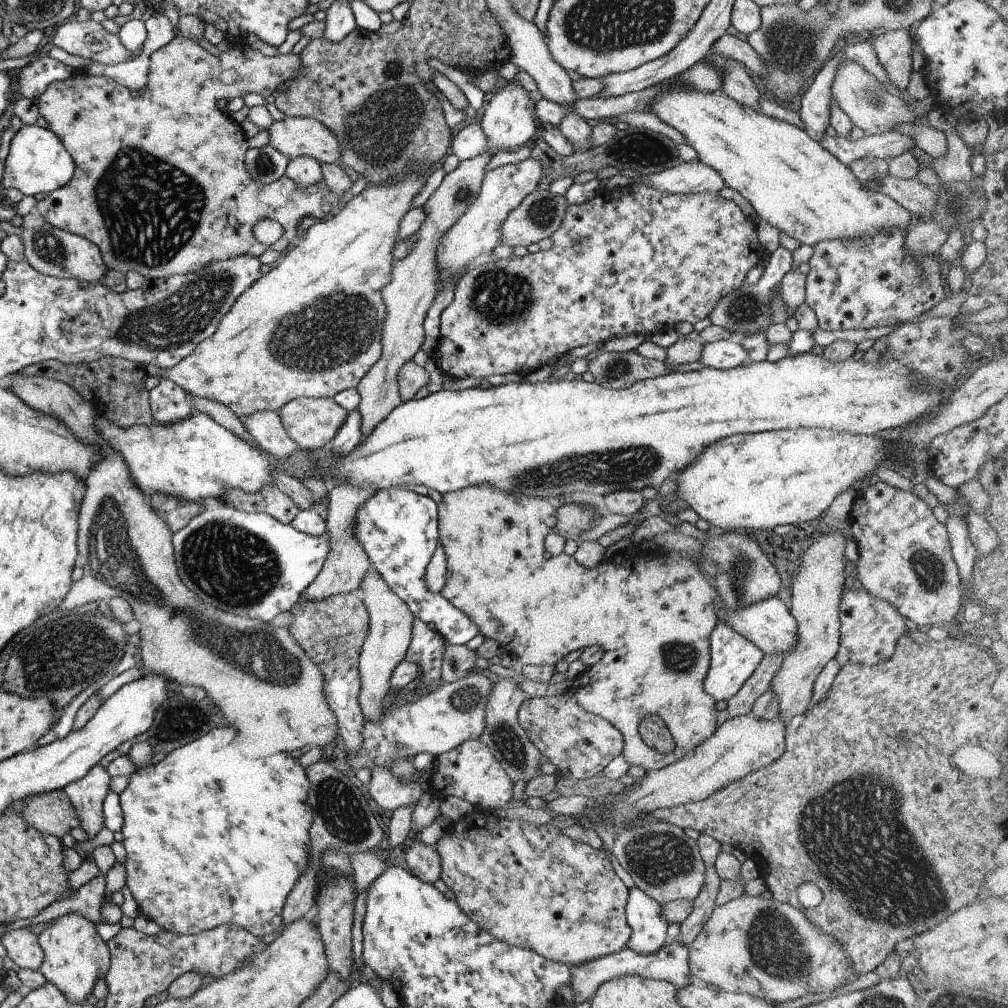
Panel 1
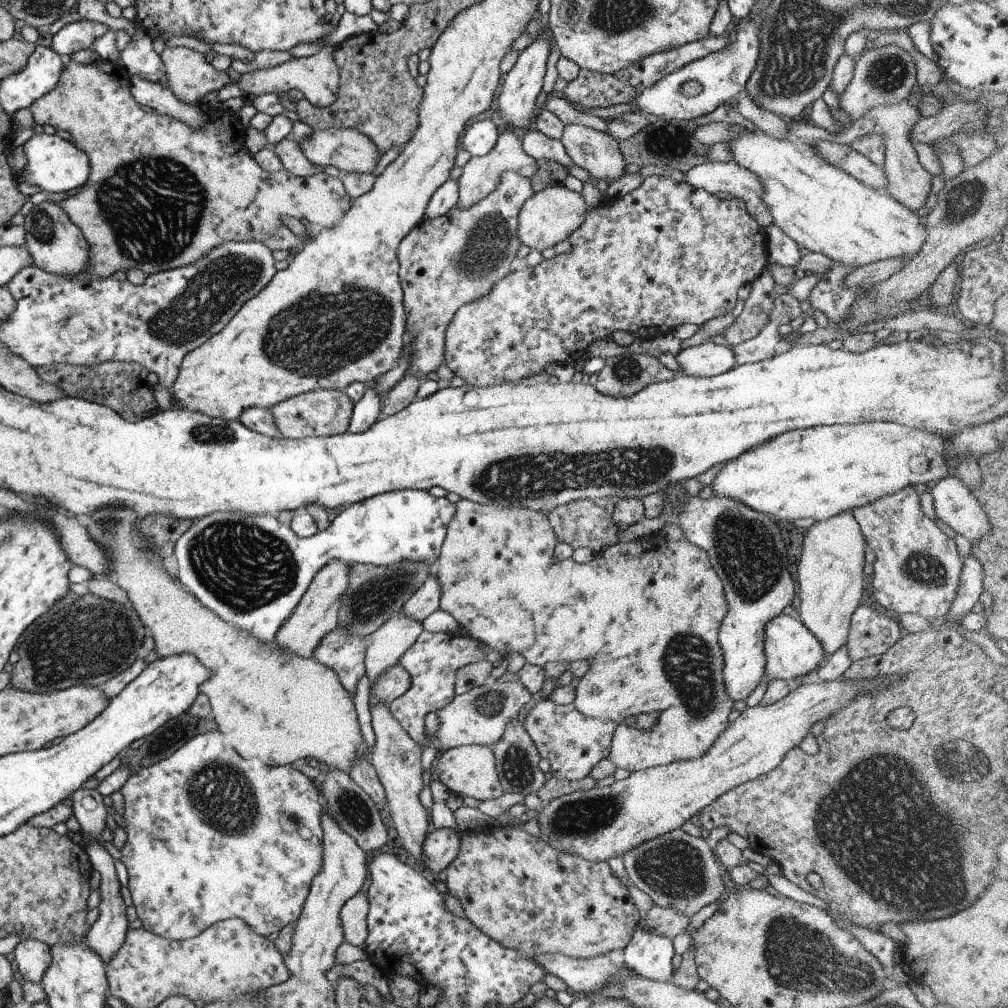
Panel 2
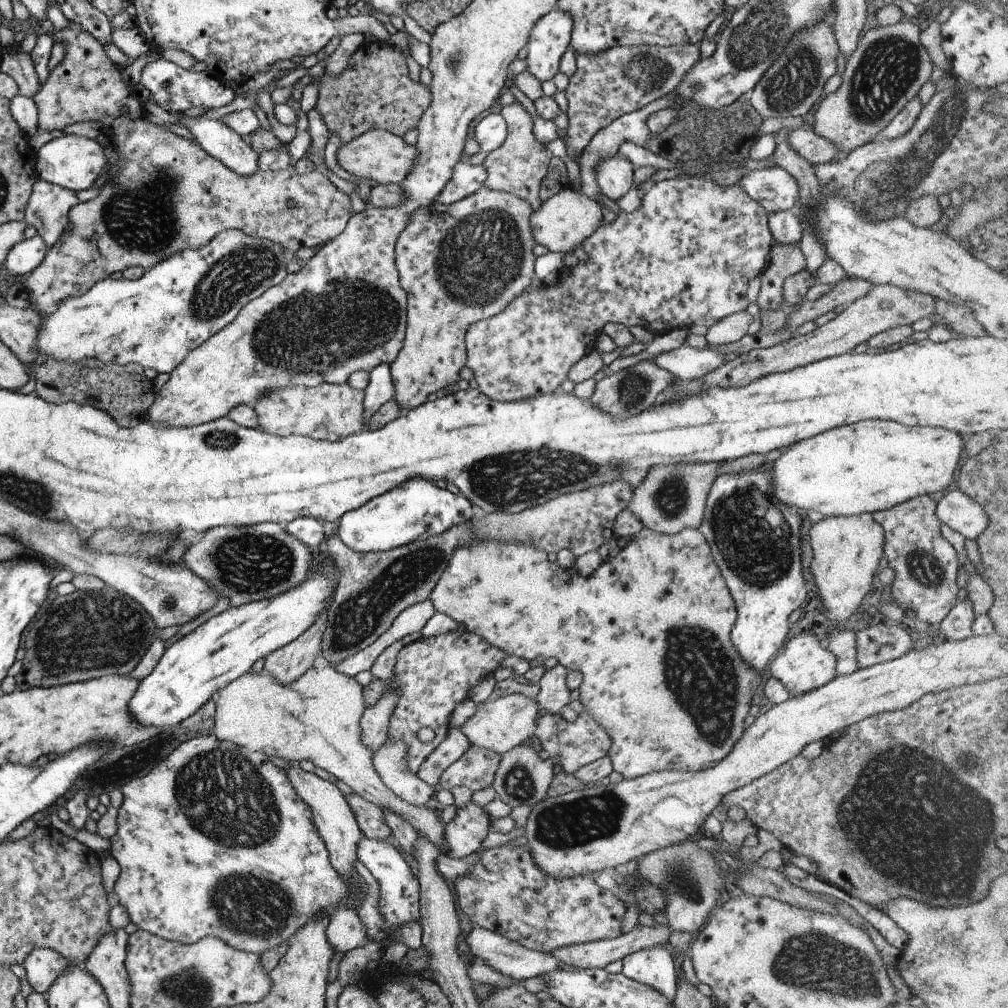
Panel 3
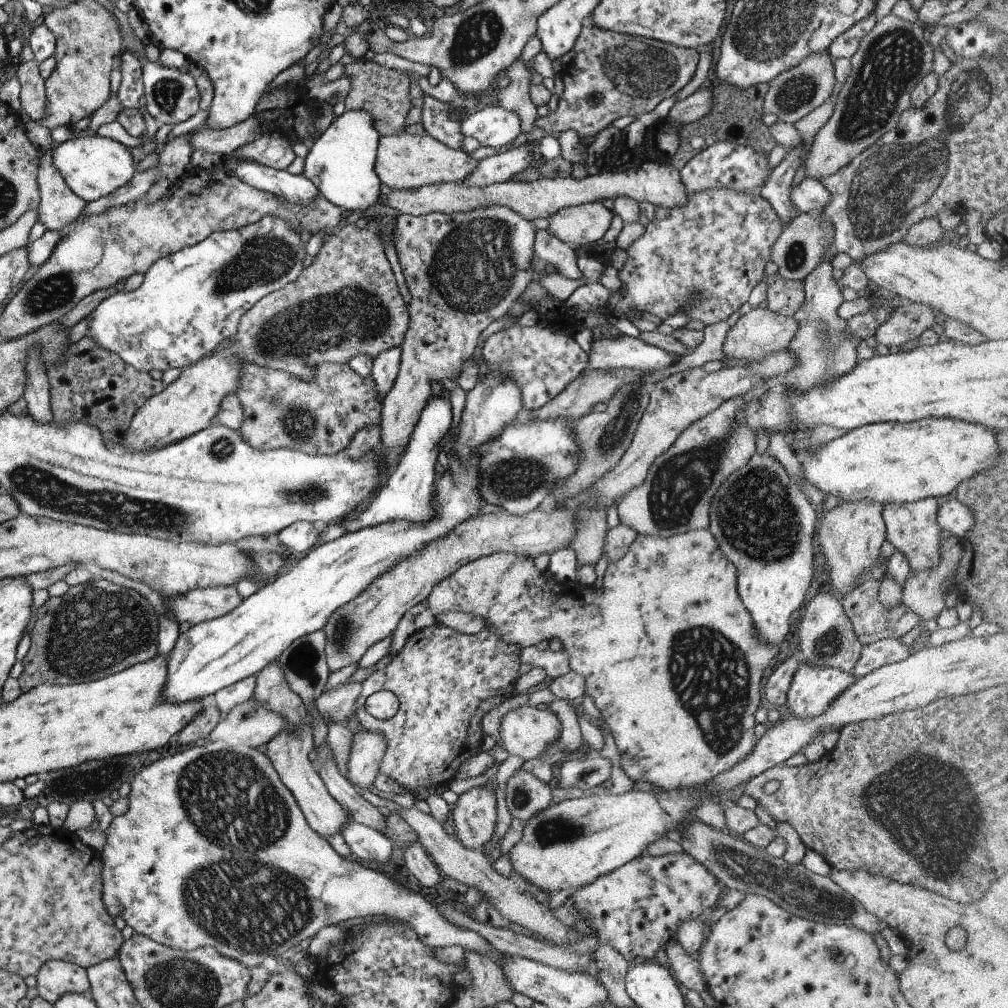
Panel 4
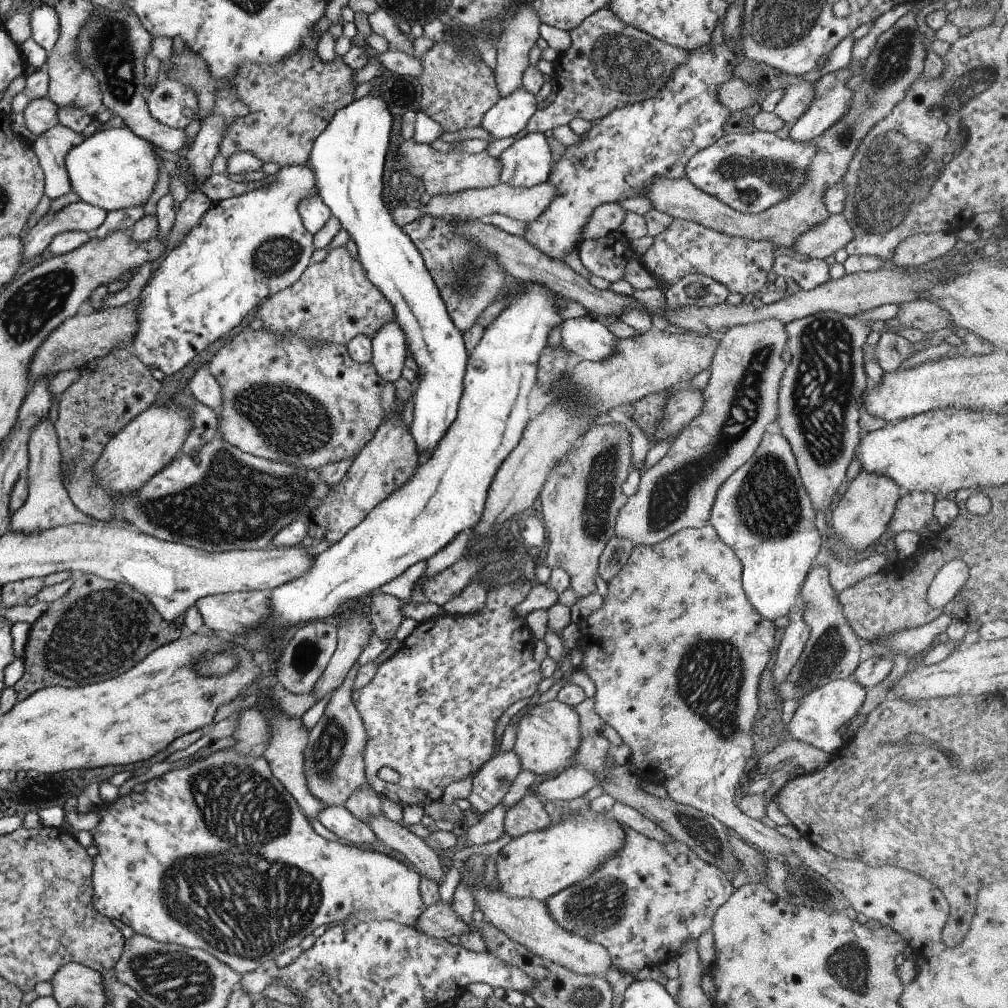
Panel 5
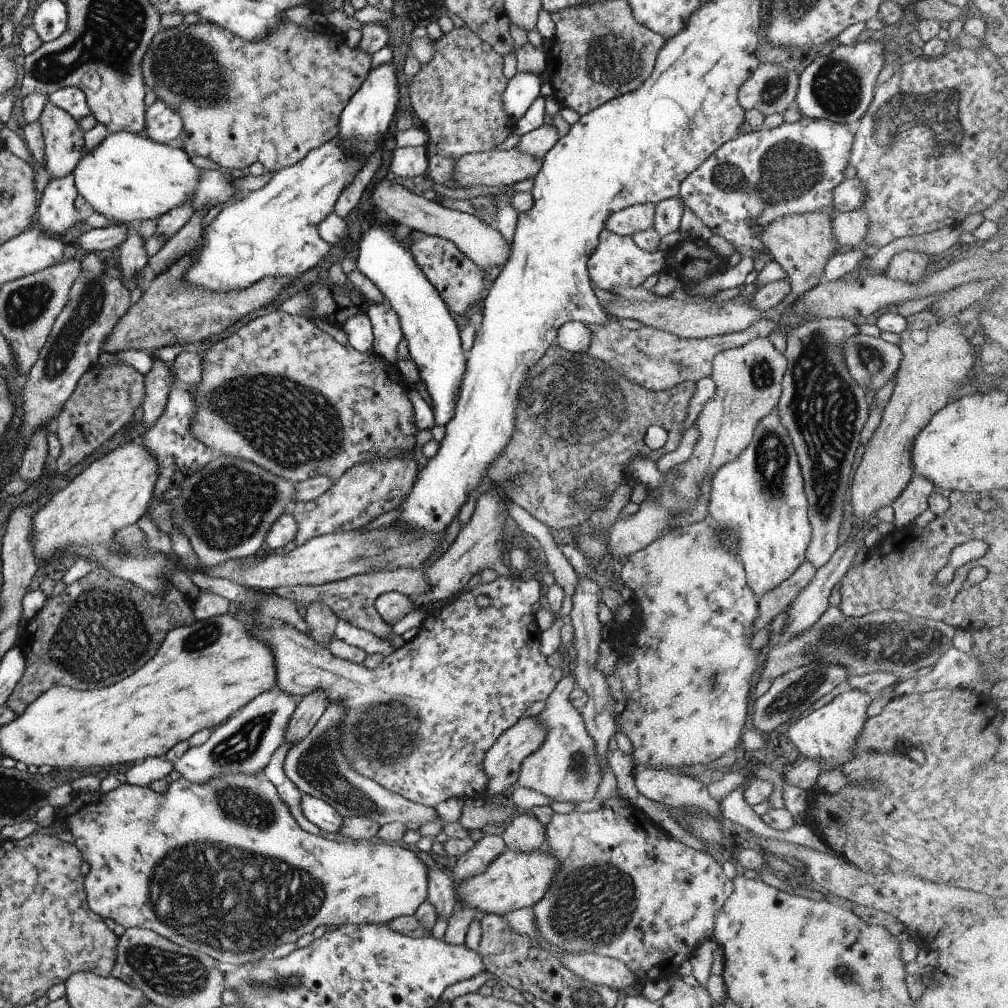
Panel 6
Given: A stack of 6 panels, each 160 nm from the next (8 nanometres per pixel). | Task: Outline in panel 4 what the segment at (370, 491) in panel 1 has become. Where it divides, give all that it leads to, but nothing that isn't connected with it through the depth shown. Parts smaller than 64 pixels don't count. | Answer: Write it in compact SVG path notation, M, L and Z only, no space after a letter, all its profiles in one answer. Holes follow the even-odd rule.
M271 661L255 675L255 686L252 699L264 709L278 714L284 721L284 729L278 730L266 742L265 754L271 761L279 780L295 799L299 810L305 817L311 830L322 837L338 832L341 825L351 820L346 812L327 792L323 781L319 778L313 763L309 761L312 749L310 716L304 709L302 700L290 689L286 678L281 672L279 663Z

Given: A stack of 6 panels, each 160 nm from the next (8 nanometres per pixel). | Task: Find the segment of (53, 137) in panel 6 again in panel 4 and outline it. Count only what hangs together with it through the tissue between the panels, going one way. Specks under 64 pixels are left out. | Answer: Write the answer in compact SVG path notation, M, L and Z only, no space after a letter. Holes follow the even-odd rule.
M50 150L41 151L41 156L38 164L38 173L36 183L39 191L39 202L37 205L38 222L42 223L46 230L59 231L65 224L75 221L81 214L81 209L87 203L71 192L71 189L65 184L59 171L54 168Z

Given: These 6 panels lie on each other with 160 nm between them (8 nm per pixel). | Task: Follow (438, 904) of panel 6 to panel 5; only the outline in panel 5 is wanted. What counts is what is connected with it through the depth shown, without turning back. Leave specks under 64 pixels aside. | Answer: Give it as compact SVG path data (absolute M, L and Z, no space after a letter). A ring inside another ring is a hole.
M381 815L370 817L367 826L383 844L403 854L421 877L431 879L431 882L439 886L446 875L441 869L437 854L424 843L423 839L399 826L396 821Z

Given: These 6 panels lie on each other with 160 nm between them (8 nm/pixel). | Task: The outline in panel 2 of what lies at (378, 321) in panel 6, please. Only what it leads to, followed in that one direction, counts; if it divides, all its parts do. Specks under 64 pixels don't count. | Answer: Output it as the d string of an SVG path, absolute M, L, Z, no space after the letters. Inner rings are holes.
M368 384L363 397L353 406L349 426L345 433L361 434L365 432L381 417L380 410L381 399L375 394L373 386Z

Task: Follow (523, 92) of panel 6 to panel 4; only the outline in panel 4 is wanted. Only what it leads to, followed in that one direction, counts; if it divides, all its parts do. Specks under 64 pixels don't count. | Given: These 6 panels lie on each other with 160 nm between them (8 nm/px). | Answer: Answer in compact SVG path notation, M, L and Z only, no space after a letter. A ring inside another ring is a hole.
M486 104L459 123L459 132L464 137L473 137L480 146L501 148L522 132L516 112L501 105Z

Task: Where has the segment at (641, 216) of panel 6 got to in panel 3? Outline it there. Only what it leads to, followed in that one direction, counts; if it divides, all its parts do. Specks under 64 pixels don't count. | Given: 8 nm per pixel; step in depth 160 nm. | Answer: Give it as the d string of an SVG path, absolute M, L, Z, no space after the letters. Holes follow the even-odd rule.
M566 186L550 198L541 202L535 212L530 213L529 224L536 244L542 244L549 252L567 252L580 247L581 242L595 232L602 222L600 206L579 191Z

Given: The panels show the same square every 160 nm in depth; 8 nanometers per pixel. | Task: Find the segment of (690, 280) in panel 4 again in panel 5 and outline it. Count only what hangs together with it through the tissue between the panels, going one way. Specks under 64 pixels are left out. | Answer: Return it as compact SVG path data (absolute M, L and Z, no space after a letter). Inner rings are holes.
M676 219L654 237L653 244L641 255L639 262L662 287L676 283L682 276L699 273L726 286L729 293L745 296L763 291L774 255L774 248L769 241L730 237L700 224Z

